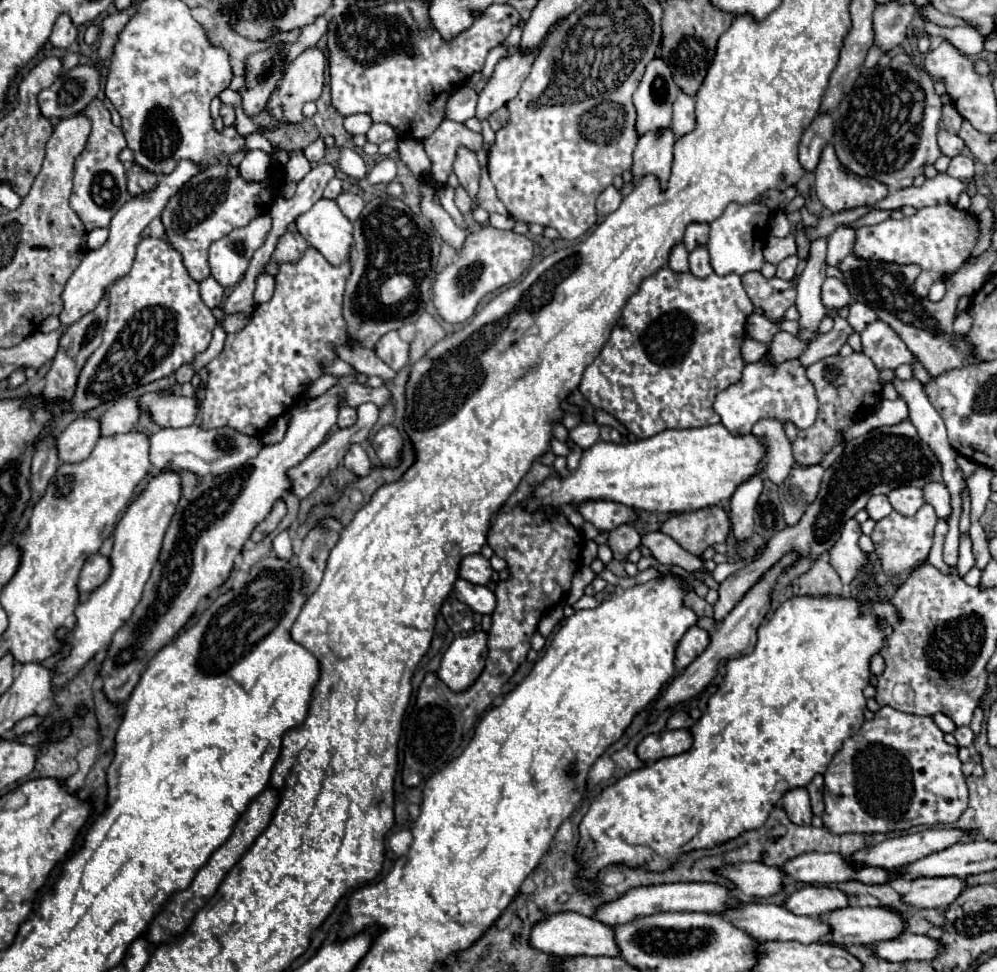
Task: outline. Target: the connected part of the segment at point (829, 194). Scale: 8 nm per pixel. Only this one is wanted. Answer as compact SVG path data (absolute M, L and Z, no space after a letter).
M833 145L825 147L817 165L815 191L819 201L833 213L861 205L873 205L889 193L889 189L875 179L857 179L855 175L847 173L839 163Z

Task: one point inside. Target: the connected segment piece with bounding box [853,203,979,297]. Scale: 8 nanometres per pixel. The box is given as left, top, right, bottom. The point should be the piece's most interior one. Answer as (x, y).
(940, 238)

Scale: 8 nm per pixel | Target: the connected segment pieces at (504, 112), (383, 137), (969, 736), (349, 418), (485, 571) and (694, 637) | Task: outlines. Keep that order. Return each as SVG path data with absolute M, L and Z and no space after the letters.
M503 106L501 109L494 111L489 117L488 121L493 131L499 131L501 127L505 127L505 125L507 125L508 119L509 119L508 109L505 106Z
M373 123L365 137L367 137L369 143L379 145L379 143L383 143L383 141L387 141L387 139L397 139L397 133L395 133L395 129L393 129L391 125L387 125L387 123Z
M957 727L957 731L953 735L955 735L959 747L971 747L973 745L975 735L973 735L973 731L969 727Z
M343 407L343 409L339 411L337 425L339 425L341 429L345 429L345 427L351 427L355 421L357 421L357 411L355 411L353 407Z
M467 555L463 557L459 567L459 577L477 585L487 585L491 579L491 573L493 569L483 555Z
M691 627L685 637L681 639L679 647L677 647L677 669L685 669L697 655L701 655L705 651L705 647L709 645L709 633L701 627Z

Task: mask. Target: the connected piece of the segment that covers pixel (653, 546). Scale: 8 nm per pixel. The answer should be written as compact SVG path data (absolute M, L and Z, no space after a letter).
M661 531L645 533L641 537L641 545L647 547L651 555L661 561L663 565L677 565L683 567L687 572L703 571L703 559L701 557L691 555L687 551L683 551L669 535L665 535Z

